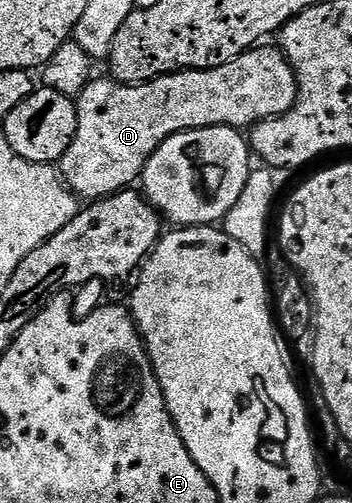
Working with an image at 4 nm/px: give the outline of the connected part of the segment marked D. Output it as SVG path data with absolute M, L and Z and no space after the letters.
M254 47L248 49L243 55L239 55L234 61L223 63L214 69L191 69L180 73L168 73L166 77L157 77L154 81L147 81L144 85L122 85L112 79L106 81L90 80L88 84L80 90L81 94L76 94L75 104L77 106L77 130L75 131L75 139L71 143L71 147L67 147L67 151L59 162L59 172L63 178L64 184L72 189L81 199L100 199L110 197L112 193L120 193L123 189L128 189L134 184L133 180L140 178L145 171L145 164L151 159L153 152L167 140L168 137L174 137L176 133L185 133L188 129L206 129L212 125L226 125L238 131L248 130L254 125L272 122L274 119L282 117L284 113L288 113L293 108L293 104L297 101L297 75L293 71L292 65L285 57L284 52L280 48L261 49L265 47Z

